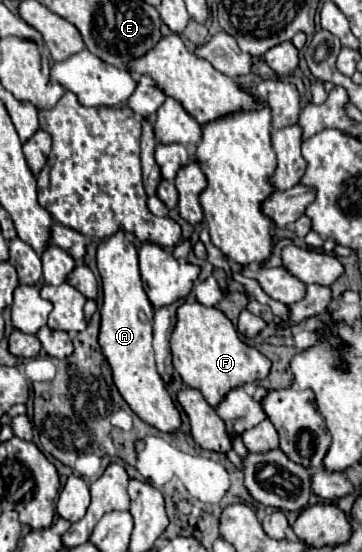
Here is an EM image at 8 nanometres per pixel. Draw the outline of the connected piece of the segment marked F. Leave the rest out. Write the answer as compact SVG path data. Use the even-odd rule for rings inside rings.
M186 301L178 307L170 349L174 369L180 373L184 385L200 391L212 407L218 407L232 389L266 379L272 365L266 355L238 339L234 325L220 309L206 309L198 301Z

